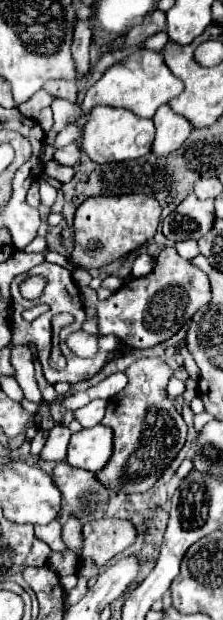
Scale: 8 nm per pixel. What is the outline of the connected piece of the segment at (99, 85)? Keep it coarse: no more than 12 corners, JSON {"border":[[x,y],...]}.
{"border":[[148,49],[112,65],[82,101],[152,119],[184,83]]}

